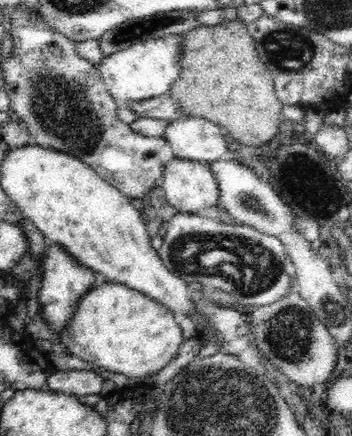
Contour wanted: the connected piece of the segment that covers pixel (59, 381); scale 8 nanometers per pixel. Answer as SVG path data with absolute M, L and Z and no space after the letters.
M54 370L48 377L45 389L74 396L88 396L99 394L104 380L100 374L88 370Z

